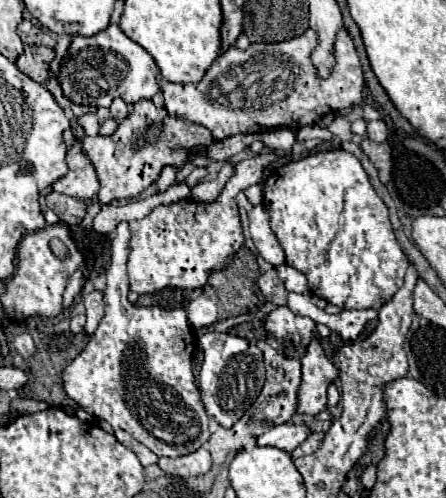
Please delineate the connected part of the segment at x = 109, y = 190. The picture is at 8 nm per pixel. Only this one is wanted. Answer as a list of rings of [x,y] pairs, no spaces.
[[[140,100],[134,104],[128,118],[120,122],[110,136],[86,136],[80,140],[86,156],[94,164],[100,180],[100,204],[110,204],[112,200],[132,200],[138,198],[162,172],[162,168],[182,168],[194,154],[194,148],[208,148],[214,138],[208,128],[186,124],[184,120],[170,116],[166,108],[158,108],[152,100]]]

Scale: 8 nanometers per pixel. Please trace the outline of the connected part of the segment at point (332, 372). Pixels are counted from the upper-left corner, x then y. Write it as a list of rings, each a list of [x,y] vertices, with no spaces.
[[[314,334],[302,358],[302,388],[298,394],[300,414],[320,414],[326,410],[326,388],[338,378],[338,368],[326,358],[320,338]]]

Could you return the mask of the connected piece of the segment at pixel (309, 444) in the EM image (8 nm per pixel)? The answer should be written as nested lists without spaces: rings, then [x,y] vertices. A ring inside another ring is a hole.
[[[316,430],[312,436],[308,436],[308,440],[306,440],[304,444],[300,444],[300,446],[292,452],[292,458],[298,458],[298,456],[304,456],[304,454],[316,452],[316,450],[320,448],[322,440],[324,440],[324,432],[318,432],[318,430]]]

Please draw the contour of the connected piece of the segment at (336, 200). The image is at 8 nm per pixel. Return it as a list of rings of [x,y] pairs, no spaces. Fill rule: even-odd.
[[[338,148],[280,166],[264,182],[262,204],[270,214],[270,226],[286,252],[286,264],[298,268],[306,276],[314,296],[324,298],[342,310],[380,310],[402,288],[408,258],[396,242],[386,204],[374,192],[366,170],[354,154]]]

